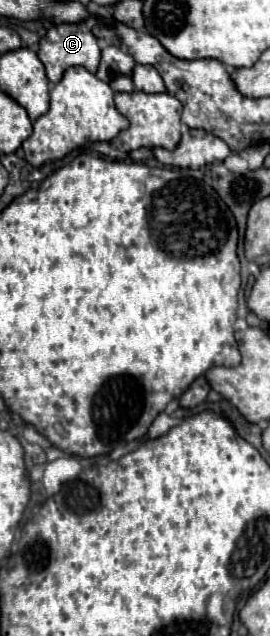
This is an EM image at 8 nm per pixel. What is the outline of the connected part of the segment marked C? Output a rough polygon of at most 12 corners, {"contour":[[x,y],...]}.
{"contour":[[86,21],[52,23],[38,57],[52,83],[72,65],[96,73],[100,47]]}

